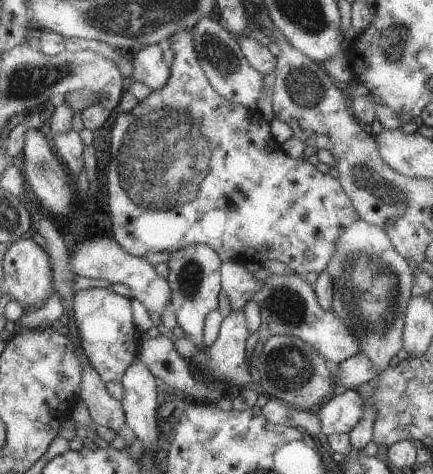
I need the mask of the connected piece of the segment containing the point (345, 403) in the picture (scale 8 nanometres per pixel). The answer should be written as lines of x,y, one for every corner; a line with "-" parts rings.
354,389
326,398
316,412
321,427
320,437
324,439
334,433
348,434
362,418
363,406
364,400

